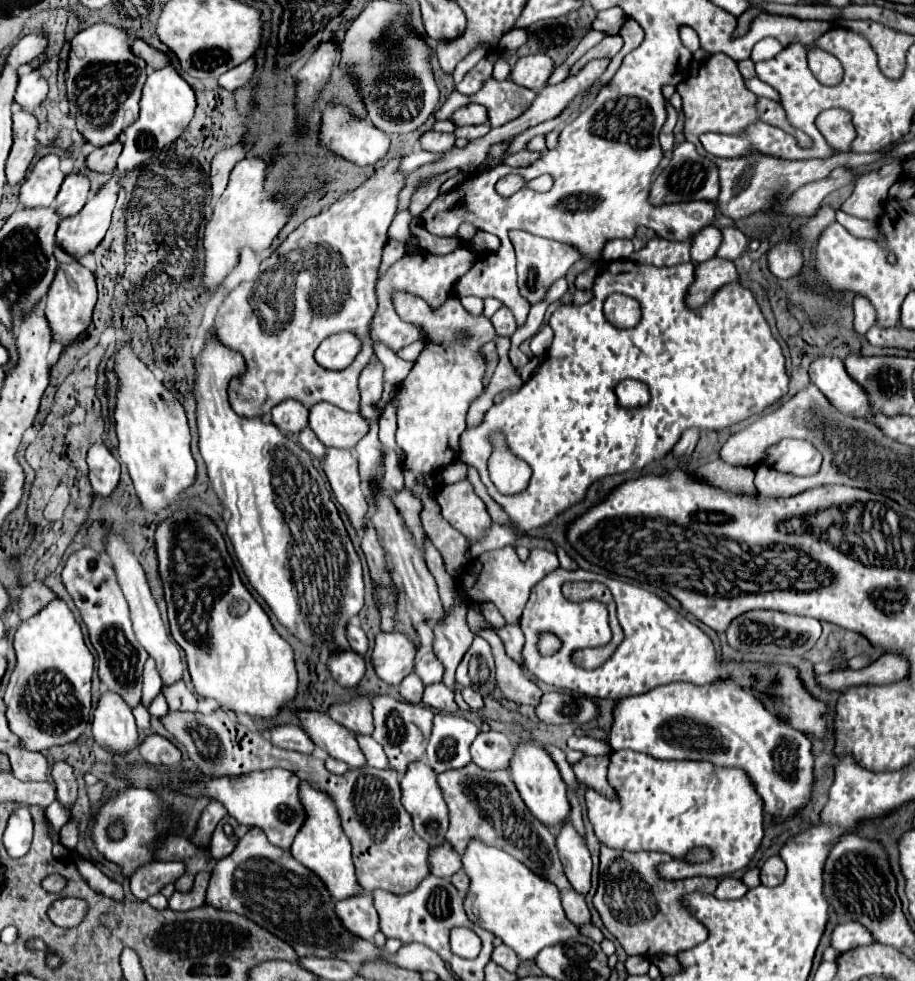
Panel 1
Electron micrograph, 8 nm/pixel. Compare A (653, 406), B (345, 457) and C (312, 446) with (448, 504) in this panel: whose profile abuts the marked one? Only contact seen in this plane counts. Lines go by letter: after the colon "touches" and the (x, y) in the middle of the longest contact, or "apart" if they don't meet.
A: touches (483, 532)
B: apart
C: apart

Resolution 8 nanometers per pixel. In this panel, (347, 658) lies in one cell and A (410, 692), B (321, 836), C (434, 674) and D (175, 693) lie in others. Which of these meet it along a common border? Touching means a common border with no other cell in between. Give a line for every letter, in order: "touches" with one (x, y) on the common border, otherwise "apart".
A: apart
B: apart
C: apart
D: apart

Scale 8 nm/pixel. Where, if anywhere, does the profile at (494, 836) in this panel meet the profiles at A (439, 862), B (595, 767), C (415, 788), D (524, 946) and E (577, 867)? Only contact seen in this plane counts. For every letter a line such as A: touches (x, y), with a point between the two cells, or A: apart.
A: touches (452, 847)
B: apart
C: touches (445, 805)
D: touches (529, 869)
E: touches (563, 868)

